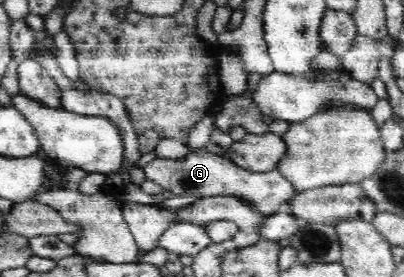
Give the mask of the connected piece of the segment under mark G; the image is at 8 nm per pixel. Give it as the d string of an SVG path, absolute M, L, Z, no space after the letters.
M204 149L189 152L183 158L155 158L144 166L145 177L160 184L164 190L174 195L195 194L201 198L217 195L231 195L249 201L259 213L266 217L275 213L289 213L289 198L297 194L293 183L285 180L285 176L277 168L269 172L253 172L237 166L232 160L211 154Z

